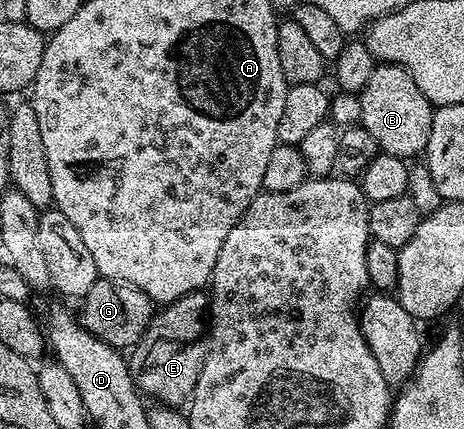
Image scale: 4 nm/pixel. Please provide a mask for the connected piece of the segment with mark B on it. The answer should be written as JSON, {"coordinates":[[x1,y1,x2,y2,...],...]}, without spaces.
{"coordinates":[[380,63,374,73,370,73,370,81,366,81,358,96,361,103,359,126,374,137,383,154,412,161,415,155,423,156,427,152,434,104,418,85,414,85,414,77,410,77,405,67,397,63]]}

